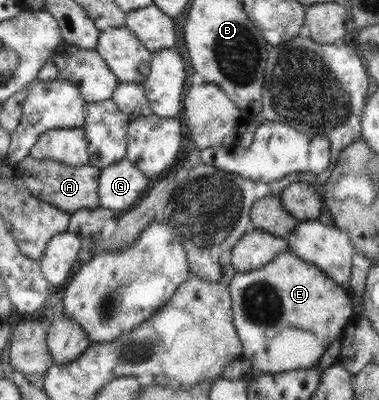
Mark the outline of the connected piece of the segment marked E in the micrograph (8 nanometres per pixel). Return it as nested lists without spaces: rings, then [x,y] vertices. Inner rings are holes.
[[[291,252],[278,253],[274,260],[260,269],[236,272],[229,281],[229,294],[232,300],[233,322],[242,342],[242,357],[248,359],[252,369],[272,374],[293,369],[314,367],[318,357],[272,357],[272,349],[266,343],[264,331],[278,321],[286,321],[296,329],[314,331],[318,343],[324,349],[341,336],[347,323],[354,319],[351,298],[345,289],[330,279],[316,265],[300,259]]]

